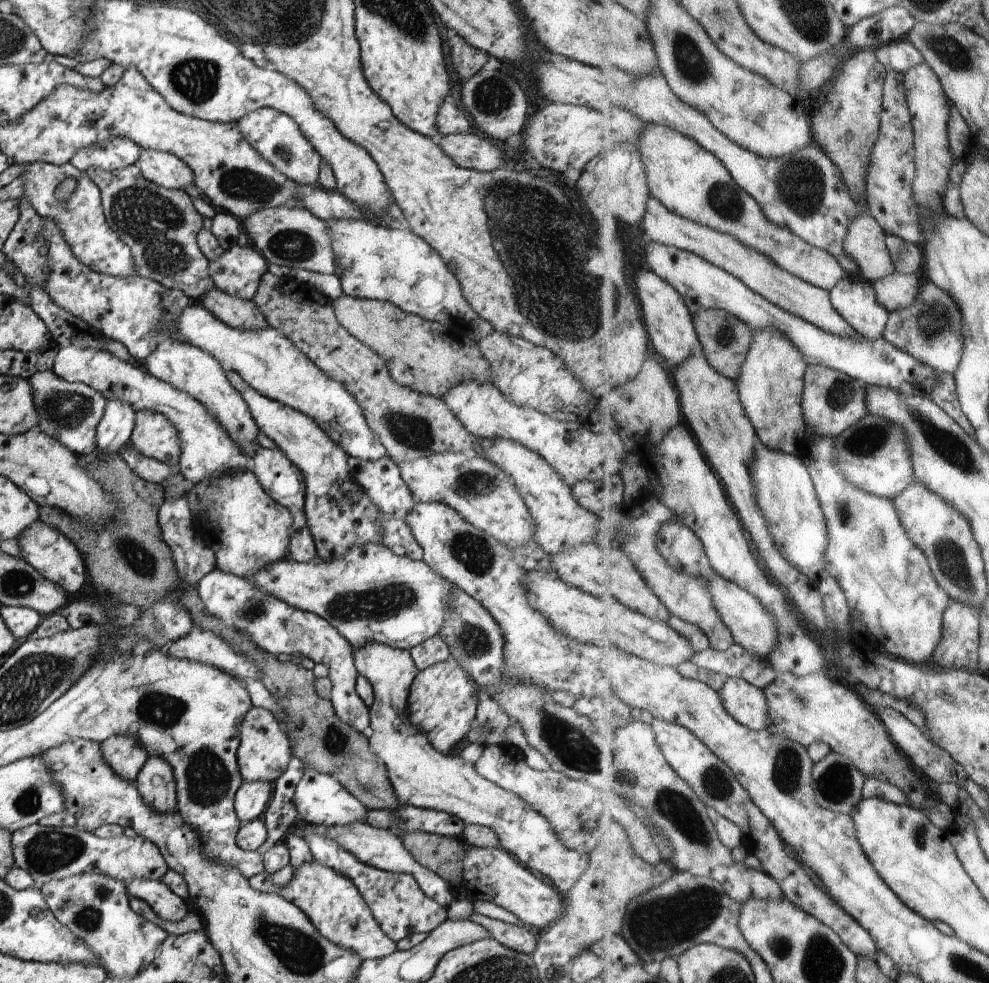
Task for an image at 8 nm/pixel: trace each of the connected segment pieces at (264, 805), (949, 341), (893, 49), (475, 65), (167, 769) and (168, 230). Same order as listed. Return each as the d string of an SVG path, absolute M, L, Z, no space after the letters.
M243 781L236 791L234 808L241 824L262 817L268 808L274 785L268 781Z
M928 280L922 294L910 308L892 313L884 337L912 353L920 362L955 374L965 355L964 320L963 310L954 297Z
M908 38L884 45L877 52L880 60L883 60L890 71L900 71L908 74L919 64L928 63L924 52Z
M460 35L448 40L450 58L456 74L466 80L474 76L488 62L488 54L470 46Z
M148 757L135 780L141 799L157 813L177 810L176 783L172 767L160 757Z
M137 164L110 172L92 167L87 173L100 189L108 226L131 248L135 267L140 276L154 279L166 289L182 291L191 302L195 303L215 288L214 281L209 275L210 262L197 243L197 234L203 229L203 216L198 213L186 191L167 189L146 180Z

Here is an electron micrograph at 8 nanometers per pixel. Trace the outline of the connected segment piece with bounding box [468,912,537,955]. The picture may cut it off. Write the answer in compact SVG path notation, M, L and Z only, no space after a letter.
M474 912L469 916L468 920L483 926L492 937L509 949L527 955L530 955L531 952L535 950L537 941L534 939L534 936L530 933L529 927L527 926L506 923L505 921L491 919L490 917Z

